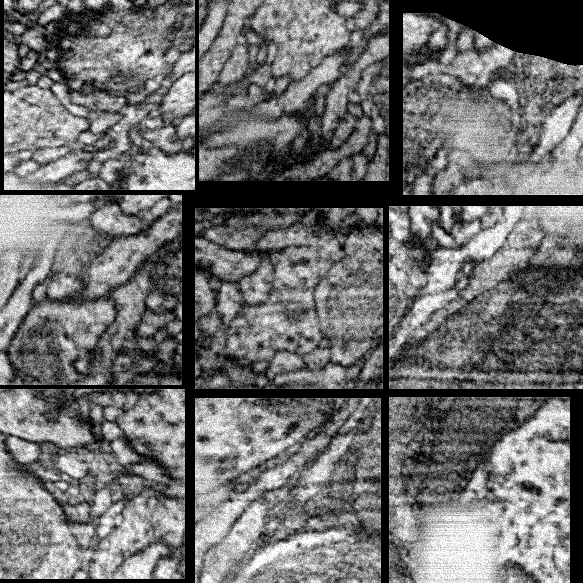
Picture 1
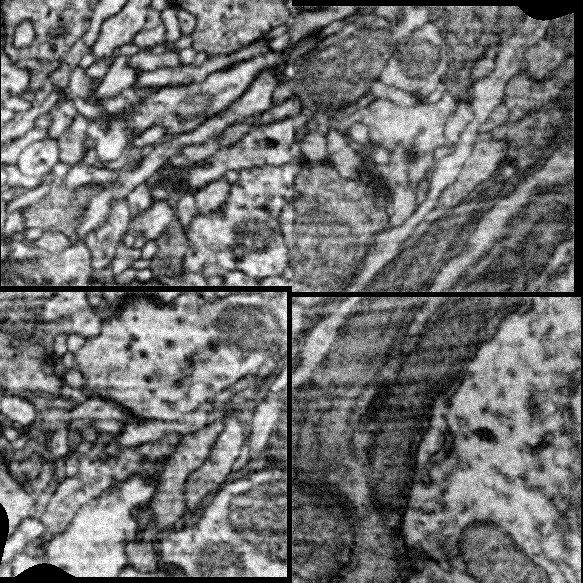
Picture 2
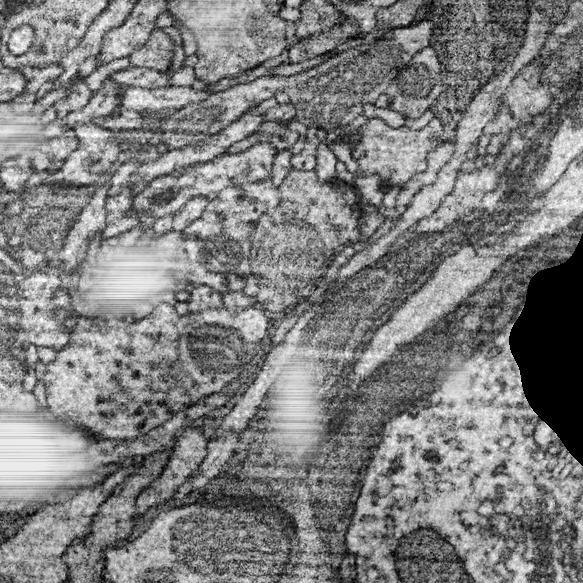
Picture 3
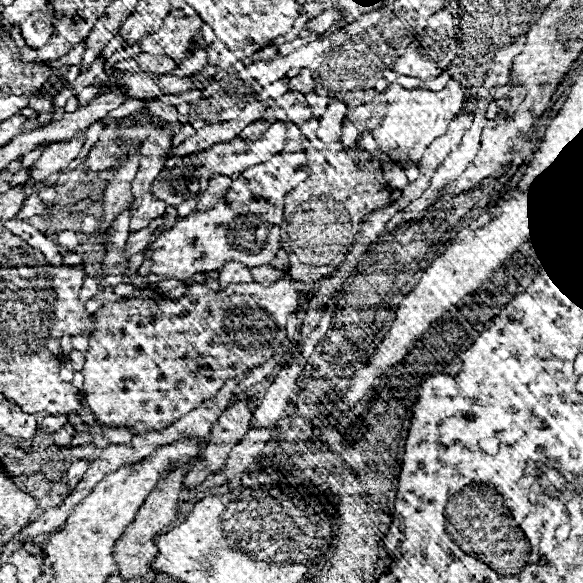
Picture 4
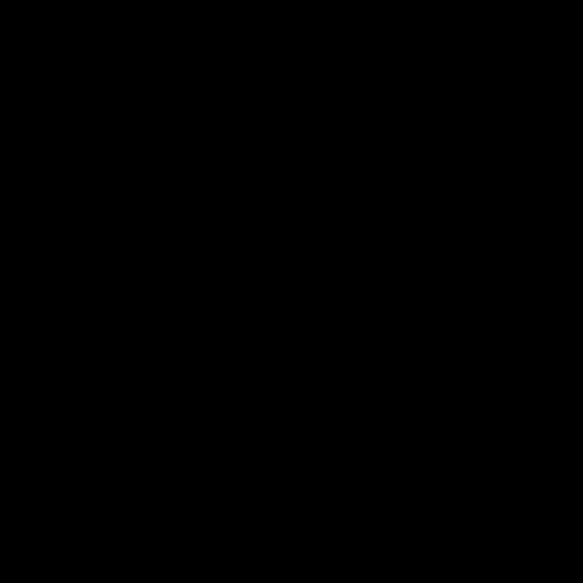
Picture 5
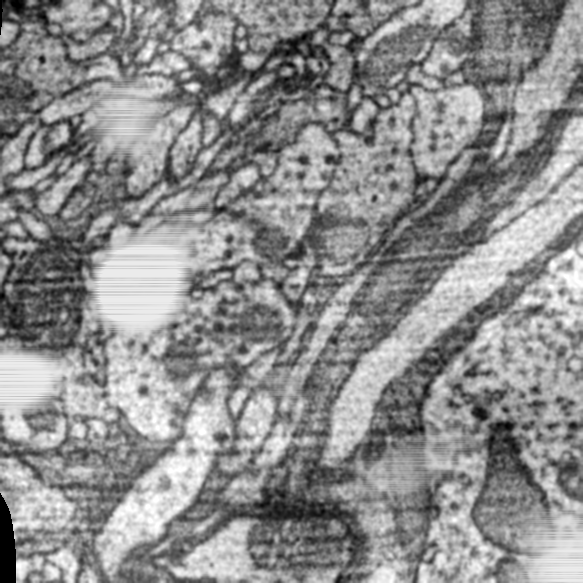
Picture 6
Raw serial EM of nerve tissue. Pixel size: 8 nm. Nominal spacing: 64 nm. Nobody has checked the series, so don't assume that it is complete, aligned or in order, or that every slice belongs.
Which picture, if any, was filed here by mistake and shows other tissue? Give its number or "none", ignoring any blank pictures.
none

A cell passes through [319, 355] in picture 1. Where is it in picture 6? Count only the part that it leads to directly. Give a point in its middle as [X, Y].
[279, 274]

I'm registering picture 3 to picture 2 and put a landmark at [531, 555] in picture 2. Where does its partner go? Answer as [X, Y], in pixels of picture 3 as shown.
[465, 570]

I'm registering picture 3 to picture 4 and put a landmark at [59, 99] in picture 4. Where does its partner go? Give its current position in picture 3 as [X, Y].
[41, 105]

